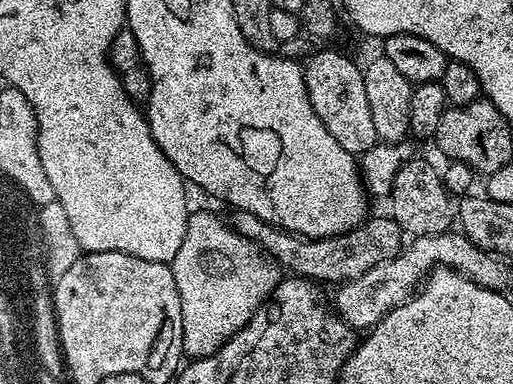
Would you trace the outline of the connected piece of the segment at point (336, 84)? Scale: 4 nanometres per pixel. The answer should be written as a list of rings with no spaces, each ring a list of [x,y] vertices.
[[[317,52],[304,65],[305,85],[311,106],[319,114],[319,122],[327,126],[331,138],[343,146],[354,158],[360,158],[379,143],[371,119],[371,106],[367,102],[367,89],[363,87],[363,71],[353,60],[341,52]]]

